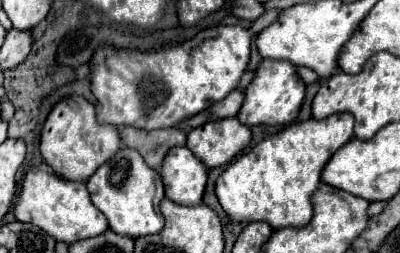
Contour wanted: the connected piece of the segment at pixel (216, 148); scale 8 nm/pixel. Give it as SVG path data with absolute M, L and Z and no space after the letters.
M228 117L228 119L208 121L208 123L192 129L192 131L188 133L188 143L186 143L186 147L188 147L208 169L214 169L214 167L224 167L226 163L230 163L240 151L244 151L244 149L250 145L250 139L252 139L250 127L242 125L236 117Z

